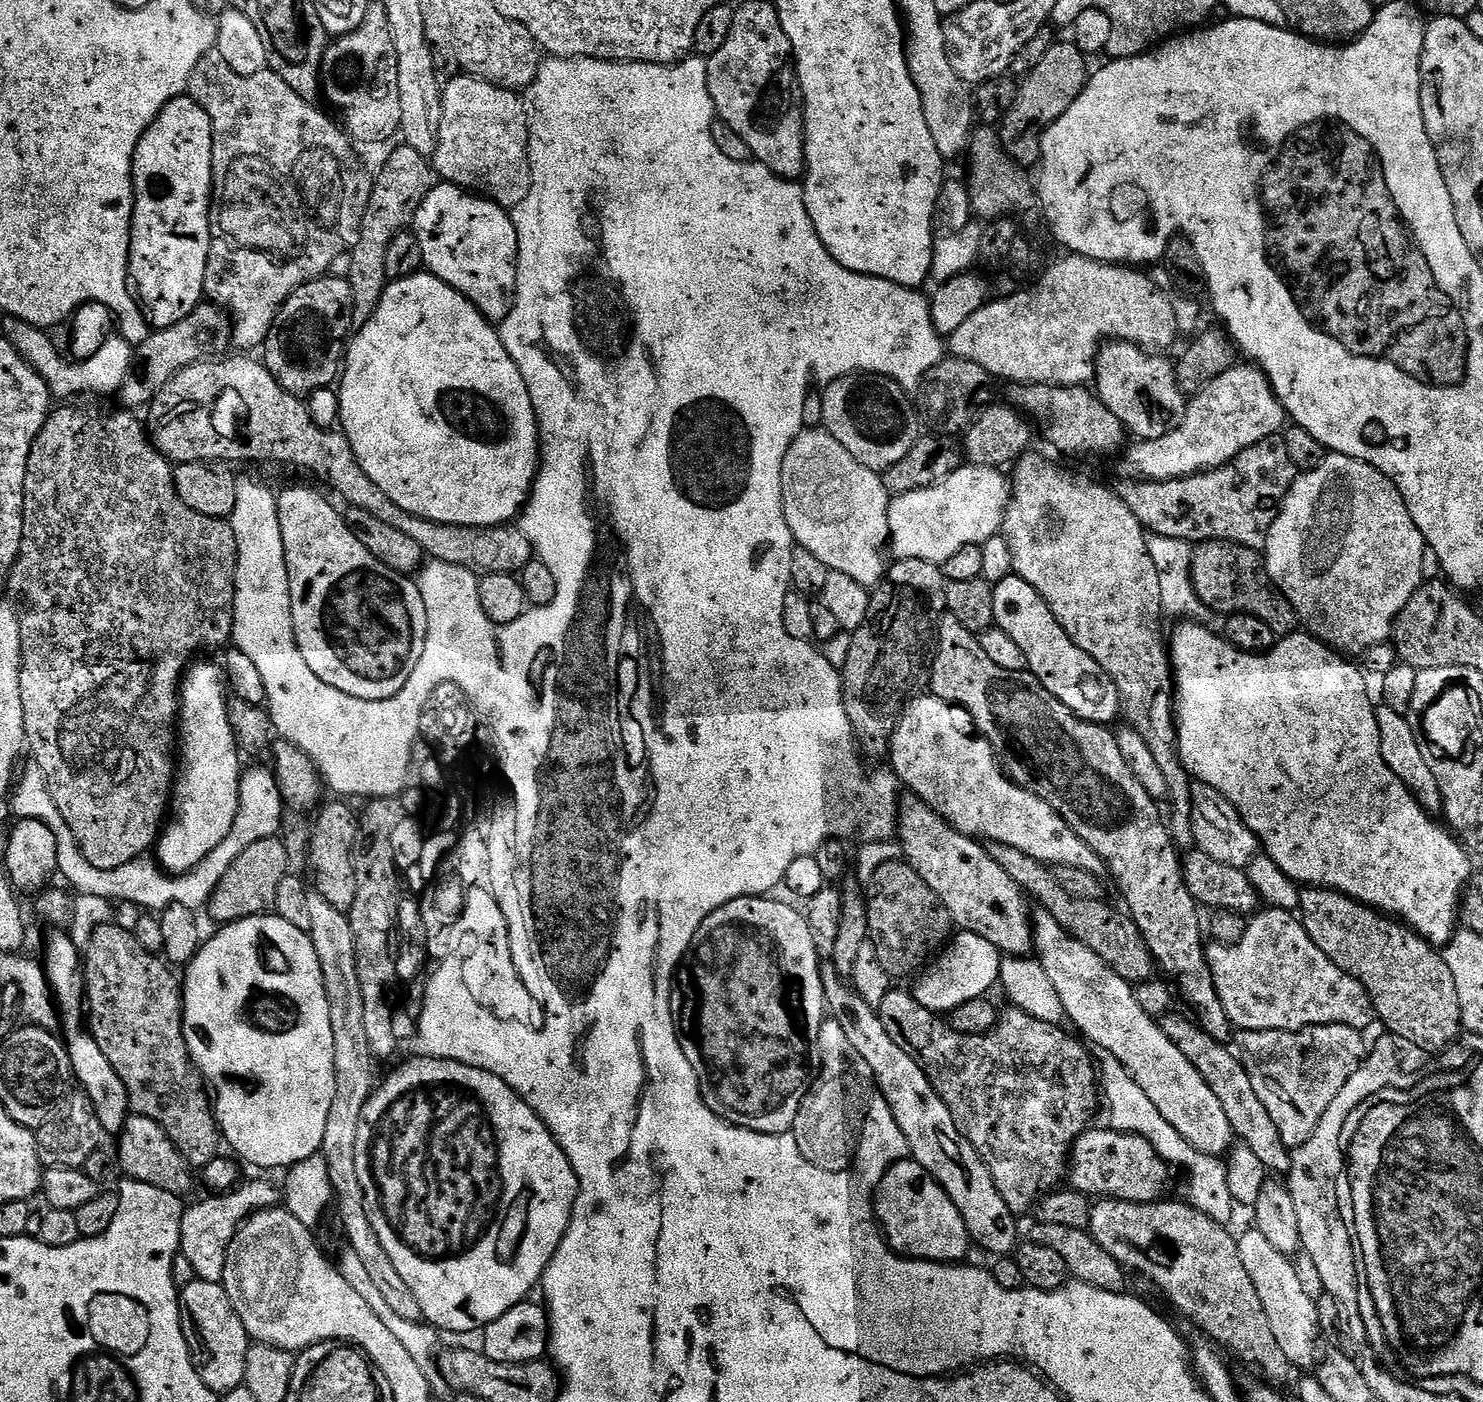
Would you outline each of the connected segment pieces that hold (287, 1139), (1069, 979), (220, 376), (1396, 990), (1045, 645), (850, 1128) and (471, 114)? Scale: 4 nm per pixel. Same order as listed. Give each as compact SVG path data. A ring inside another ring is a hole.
M265 914L262 916L247 916L245 920L235 920L232 924L223 925L212 937L205 939L201 943L198 954L186 966L188 973L182 976L182 991L184 994L184 1037L186 1038L186 1046L188 1052L192 1055L192 1061L196 1063L196 1067L200 1069L200 1073L204 1075L205 1081L210 1085L211 1091L214 1093L214 1111L216 1121L220 1124L220 1134L225 1145L228 1144L237 1152L235 1155L239 1157L245 1165L253 1164L256 1168L281 1168L287 1170L293 1168L298 1162L302 1162L306 1158L317 1155L324 1147L324 1139L326 1138L326 1118L330 1118L330 1106L334 1102L334 1094L336 1093L336 1083L334 1082L334 1030L330 1030L330 1002L326 1002L326 986L322 982L322 966L318 966L318 954L314 954L314 942L308 937L307 932L298 930L298 926L294 926L290 922L286 922L281 916L275 914Z
M1045 910L1038 912L1032 916L1034 948L1037 953L1040 951L1039 962L1061 998L1065 1017L1069 1021L1072 1019L1071 1027L1085 1041L1093 1040L1093 1045L1118 1058L1134 1082L1142 1086L1146 1098L1158 1106L1158 1114L1162 1114L1190 1146L1208 1156L1223 1157L1234 1144L1232 1127L1230 1118L1226 1118L1222 1110L1222 1102L1218 1102L1214 1090L1206 1086L1206 1078L1198 1074L1186 1054L1178 1050L1154 1017L1138 1006L1133 985L1090 950L1090 946L1072 936L1057 922L1054 914Z
M248 354L229 355L229 360L221 359L219 362L201 362L184 368L168 383L161 392L156 393L152 397L150 407L147 409L146 427L148 435L159 452L162 453L168 460L172 461L173 465L189 464L190 462L198 462L199 460L206 460L209 462L237 462L236 460L273 460L276 464L293 464L296 468L305 468L308 472L313 472L320 480L325 480L330 487L336 492L341 492L344 495L344 504L349 508L358 508L366 510L368 514L374 514L374 518L378 518L381 522L386 522L386 526L394 526L394 530L402 530L402 534L406 534L409 538L414 538L414 542L418 542L418 546L422 546L425 557L438 560L440 562L448 562L455 566L462 566L463 569L472 571L477 577L489 576L490 574L518 574L524 567L528 565L534 558L534 545L530 542L530 538L526 538L526 534L522 534L522 530L518 526L513 526L511 523L499 524L498 526L490 526L489 528L479 528L478 526L454 526L446 522L430 522L426 518L418 518L414 514L410 514L406 510L402 510L402 506L398 506L398 502L390 499L374 483L371 478L366 475L366 470L362 470L362 462L358 462L358 458L354 454L354 450L350 446L350 442L344 436L343 431L335 430L331 432L328 428L323 428L322 425L316 424L316 420L312 417L312 412L307 408L305 401L299 396L295 396L293 392L287 392L277 380L272 377L270 370L259 359L251 360L252 356Z
M1308 886L1301 891L1298 912L1304 929L1310 938L1314 938L1318 950L1322 950L1326 958L1333 960L1343 972L1350 974L1368 991L1379 1023L1384 1023L1389 1033L1409 1039L1425 1050L1432 1050L1432 1047L1443 1050L1461 1035L1460 1003L1458 986L1454 986L1454 974L1450 974L1450 966L1444 961L1443 955L1407 924L1369 908L1346 894L1319 886Z
M1011 574L1005 580L998 581L992 593L995 627L1001 628L1010 634L1010 638L1014 638L1014 642L1018 642L1022 654L1026 654L1028 671L1037 676L1042 686L1046 686L1046 690L1050 690L1050 694L1061 700L1075 716L1081 716L1092 724L1111 725L1111 720L1122 712L1118 687L1110 674L1106 674L1106 670L1102 670L1102 666L1098 666L1090 654L1082 651L1069 638L1038 590L1034 590L1034 586L1030 586L1030 582L1021 576Z
M826 1018L822 1030L818 1030L818 1071L812 1088L798 1106L798 1118L794 1118L791 1136L798 1142L798 1150L806 1162L831 1172L847 1172L851 1169L864 1123L877 1091L876 1079L862 1054L854 1050L846 1030L835 1018Z
M456 74L451 79L442 88L442 122L436 139L434 171L441 181L493 200L501 208L514 209L530 194L532 185L532 167L528 161L529 109L511 88L499 88L477 76Z

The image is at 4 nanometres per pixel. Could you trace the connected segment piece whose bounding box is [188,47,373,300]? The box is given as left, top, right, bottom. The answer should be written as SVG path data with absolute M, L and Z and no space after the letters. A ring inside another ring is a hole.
M211 48L206 54L198 60L194 71L188 83L188 94L192 100L198 102L198 106L202 106L208 115L208 123L210 125L210 135L212 138L212 211L210 212L210 258L206 266L206 272L268 272L268 288L272 288L272 280L276 280L276 296L284 296L287 300L290 294L294 294L294 290L298 290L303 284L308 284L311 280L317 279L329 271L328 268L340 255L351 253L353 246L358 242L360 237L360 227L362 226L362 218L368 209L368 203L372 197L373 177L368 176L368 172L364 169L364 164L360 161L360 156L355 152L353 141L350 139L347 131L339 123L336 124L328 116L323 116L315 107L315 103L309 102L301 98L294 90L290 90L290 86L286 86L286 82L277 72L265 70L258 74L250 74L243 76L238 74L236 70L231 69L230 62L226 61L219 48ZM320 146L328 146L330 152L334 152L336 156L332 158L336 162L336 168L340 170L340 176L344 176L344 184L346 188L340 188L338 192L338 210L336 216L332 220L326 220L324 216L320 216L320 212L308 202L308 196L304 192L304 184L298 176L298 164L300 160L310 152L310 150L320 150Z

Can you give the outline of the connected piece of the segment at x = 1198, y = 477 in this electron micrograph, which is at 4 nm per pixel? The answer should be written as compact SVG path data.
M1283 438L1263 440L1238 454L1229 464L1213 468L1210 472L1199 472L1193 476L1183 476L1177 480L1140 480L1128 482L1118 488L1121 500L1130 506L1134 518L1143 524L1149 533L1157 532L1166 538L1178 538L1189 542L1228 540L1231 544L1241 544L1247 548L1262 550L1268 541L1268 531L1280 513L1288 492L1294 486L1298 470L1286 450Z

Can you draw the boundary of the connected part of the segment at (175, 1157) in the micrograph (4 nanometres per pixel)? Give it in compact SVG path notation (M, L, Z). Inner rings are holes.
M129 1115L118 1135L118 1141L118 1163L121 1173L127 1179L158 1186L158 1190L166 1190L181 1198L187 1197L187 1192L192 1188L194 1169L188 1159L176 1149L174 1142L158 1122L145 1116Z

